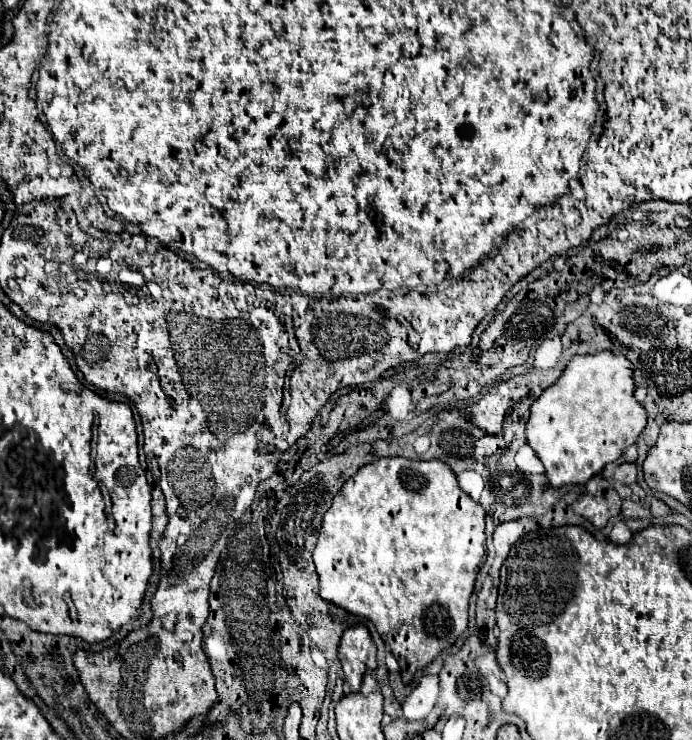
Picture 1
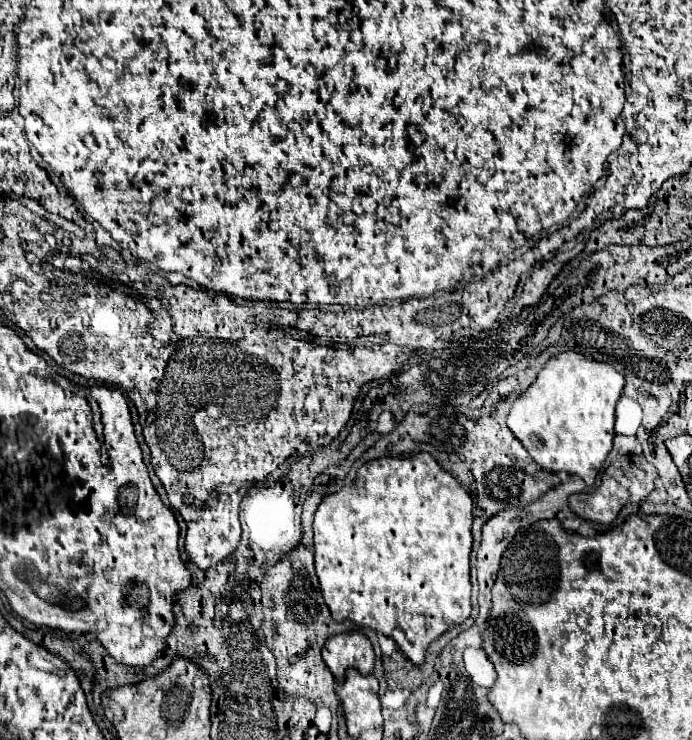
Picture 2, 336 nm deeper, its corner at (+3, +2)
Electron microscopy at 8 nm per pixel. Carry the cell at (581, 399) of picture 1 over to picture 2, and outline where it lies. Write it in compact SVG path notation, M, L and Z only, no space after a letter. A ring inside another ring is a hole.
M565 351L549 359L535 383L513 403L507 425L543 469L575 473L587 485L593 485L613 447L615 405L623 387L625 377L611 365Z

